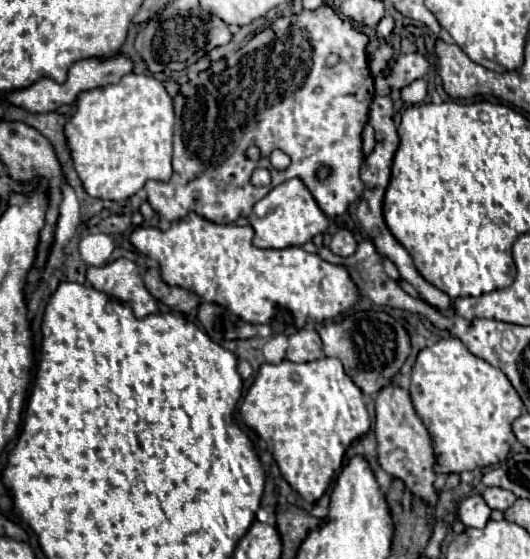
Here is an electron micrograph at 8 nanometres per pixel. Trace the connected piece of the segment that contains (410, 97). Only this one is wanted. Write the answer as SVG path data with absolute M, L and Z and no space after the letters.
M415 79L413 83L409 83L407 87L401 89L401 99L405 103L421 103L427 95L427 81L425 79Z

